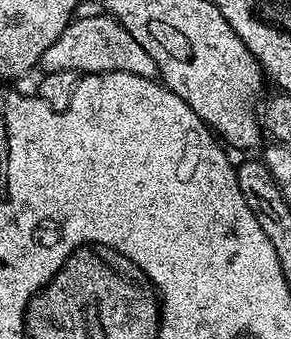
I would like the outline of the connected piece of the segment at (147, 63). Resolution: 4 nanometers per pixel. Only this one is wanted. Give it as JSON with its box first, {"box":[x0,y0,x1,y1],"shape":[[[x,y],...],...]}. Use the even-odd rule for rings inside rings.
{"box":[39,17,158,79],"shape":[[[74,17],[69,27],[62,32],[59,40],[43,52],[39,63],[46,74],[51,72],[75,72],[82,76],[87,74],[106,74],[107,72],[131,72],[135,76],[156,79],[158,77],[155,60],[147,53],[143,44],[135,41],[135,36],[118,24],[116,18],[81,18]]]}

